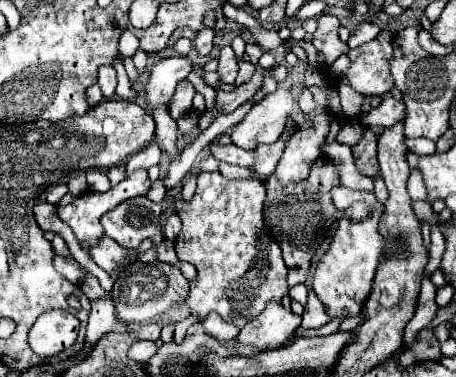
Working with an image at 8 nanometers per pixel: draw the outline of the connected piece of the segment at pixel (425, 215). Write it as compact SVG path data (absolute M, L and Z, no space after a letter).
M413 201L413 211L417 218L423 223L430 223L431 225L437 224L437 219L433 214L433 209L429 203L423 203L423 201Z

